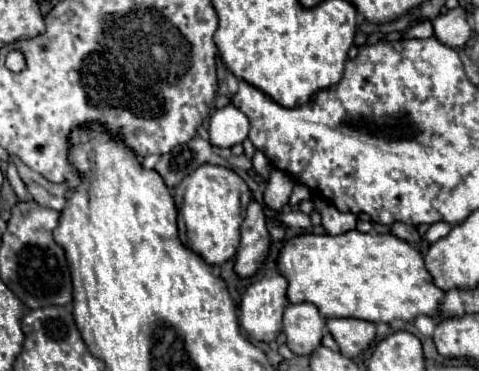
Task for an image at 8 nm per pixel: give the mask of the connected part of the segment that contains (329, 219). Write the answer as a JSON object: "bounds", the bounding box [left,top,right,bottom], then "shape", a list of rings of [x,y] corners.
{"bounds":[316,200,358,234],"shape":[[[318,200],[316,208],[322,214],[322,224],[324,224],[328,234],[342,234],[342,232],[348,232],[348,230],[356,228],[356,220],[358,220],[356,214],[340,212],[328,200]]]}

